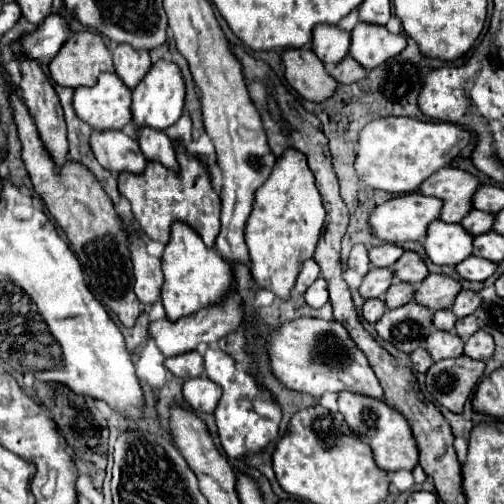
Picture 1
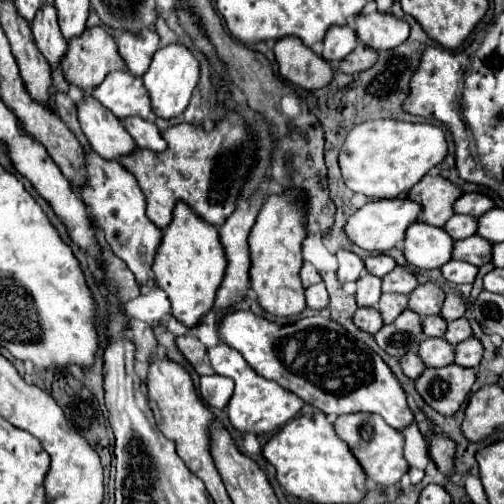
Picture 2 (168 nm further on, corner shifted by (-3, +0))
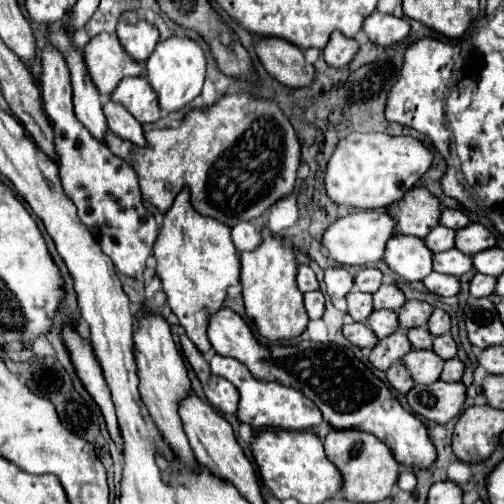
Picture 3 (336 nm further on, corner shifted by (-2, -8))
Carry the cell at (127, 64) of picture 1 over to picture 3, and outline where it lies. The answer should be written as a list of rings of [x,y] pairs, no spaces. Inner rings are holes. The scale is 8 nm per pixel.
[[[125,12],[117,22],[117,38],[127,54],[133,56],[133,60],[143,62],[155,50],[159,42],[159,32],[153,24],[139,20],[137,12]]]

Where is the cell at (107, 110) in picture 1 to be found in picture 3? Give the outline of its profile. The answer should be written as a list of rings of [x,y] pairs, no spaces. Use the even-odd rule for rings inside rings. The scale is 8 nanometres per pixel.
[[[143,76],[121,80],[111,98],[121,102],[141,124],[157,122],[161,118],[161,108],[157,108],[157,94],[153,88],[149,88],[149,82]]]

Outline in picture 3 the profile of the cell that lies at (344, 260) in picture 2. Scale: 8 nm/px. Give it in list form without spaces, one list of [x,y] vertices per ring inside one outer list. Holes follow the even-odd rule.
[[[335,266],[335,268],[325,270],[325,284],[327,284],[327,294],[333,302],[339,298],[345,298],[355,286],[353,274],[343,266]]]

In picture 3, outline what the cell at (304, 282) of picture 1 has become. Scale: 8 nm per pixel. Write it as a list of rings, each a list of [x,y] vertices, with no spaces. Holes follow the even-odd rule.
[[[299,264],[299,268],[297,268],[297,288],[301,292],[309,292],[309,290],[317,290],[319,288],[317,278],[315,278],[315,274],[313,274],[313,270],[309,266]]]

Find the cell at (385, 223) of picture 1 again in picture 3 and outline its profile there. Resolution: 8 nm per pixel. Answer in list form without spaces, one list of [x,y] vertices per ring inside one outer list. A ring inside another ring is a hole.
[[[361,210],[353,212],[345,218],[337,218],[323,234],[321,246],[325,250],[325,256],[335,260],[337,264],[349,268],[349,266],[365,266],[369,262],[377,262],[383,258],[385,244],[393,236],[395,222],[391,216],[387,216],[383,210]]]

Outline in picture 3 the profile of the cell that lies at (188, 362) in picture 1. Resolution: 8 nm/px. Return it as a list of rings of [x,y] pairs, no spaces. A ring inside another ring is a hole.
[[[183,334],[183,336],[179,336],[179,342],[181,342],[181,350],[183,350],[183,354],[185,354],[185,358],[187,358],[187,362],[191,364],[191,368],[195,370],[195,374],[197,374],[197,378],[201,380],[201,384],[205,384],[207,382],[207,378],[209,378],[209,374],[211,374],[211,370],[209,370],[209,364],[207,364],[207,360],[205,360],[205,356],[195,348],[195,344]]]

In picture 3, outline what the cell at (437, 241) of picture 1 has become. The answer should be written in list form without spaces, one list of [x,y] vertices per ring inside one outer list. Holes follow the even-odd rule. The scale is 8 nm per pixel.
[[[391,236],[383,262],[407,282],[423,280],[433,272],[433,252],[417,236]]]

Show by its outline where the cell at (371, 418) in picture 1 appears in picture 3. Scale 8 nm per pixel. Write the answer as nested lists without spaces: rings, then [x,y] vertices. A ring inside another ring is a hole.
[[[331,430],[325,438],[325,454],[343,476],[341,494],[349,502],[381,502],[391,496],[399,476],[399,464],[389,448],[375,436],[359,430]]]

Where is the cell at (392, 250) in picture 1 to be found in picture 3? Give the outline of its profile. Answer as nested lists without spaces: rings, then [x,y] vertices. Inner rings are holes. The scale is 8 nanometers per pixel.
[[[361,268],[355,276],[355,288],[359,288],[361,292],[377,292],[381,286],[381,272],[375,268]]]

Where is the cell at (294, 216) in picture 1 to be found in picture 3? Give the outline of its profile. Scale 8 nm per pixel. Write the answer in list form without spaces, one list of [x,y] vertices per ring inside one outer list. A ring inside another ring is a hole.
[[[265,232],[263,242],[253,252],[241,254],[241,286],[245,312],[267,340],[289,340],[303,334],[307,328],[307,312],[303,308],[303,294],[295,286],[297,262],[293,248],[283,248],[281,238]]]

